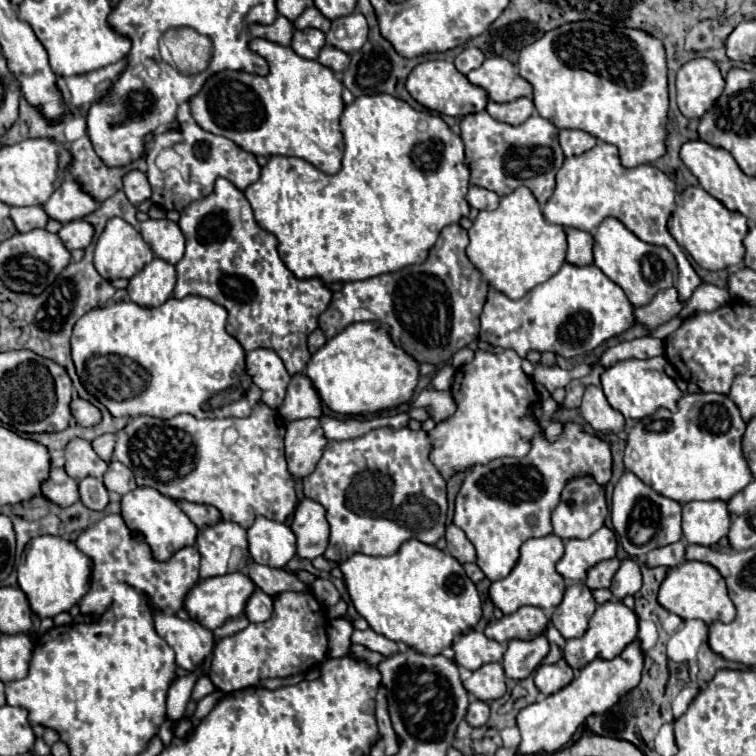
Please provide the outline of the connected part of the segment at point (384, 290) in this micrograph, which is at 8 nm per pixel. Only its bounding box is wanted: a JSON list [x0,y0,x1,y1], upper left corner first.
[319,224,489,364]

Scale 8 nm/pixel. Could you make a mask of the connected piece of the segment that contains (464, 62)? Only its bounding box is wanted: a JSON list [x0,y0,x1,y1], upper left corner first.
[455,46,485,74]

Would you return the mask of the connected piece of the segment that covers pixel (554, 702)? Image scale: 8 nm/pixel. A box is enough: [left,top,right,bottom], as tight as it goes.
[517,640,645,754]

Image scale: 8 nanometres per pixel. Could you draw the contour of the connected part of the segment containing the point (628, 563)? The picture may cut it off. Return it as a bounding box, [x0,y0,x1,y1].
[611,558,643,600]

